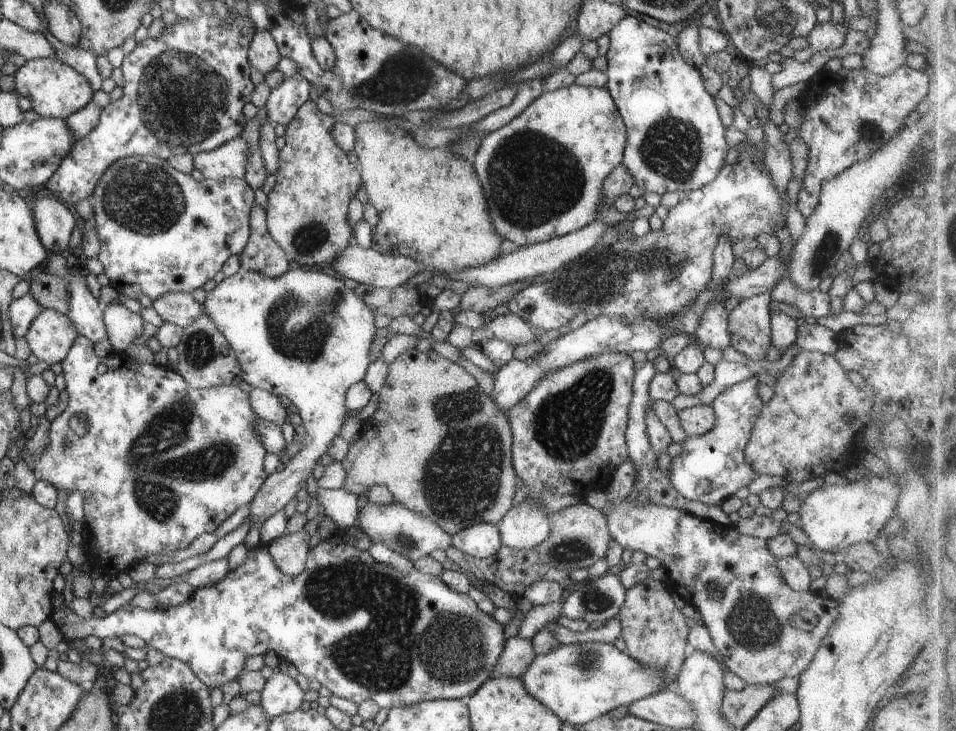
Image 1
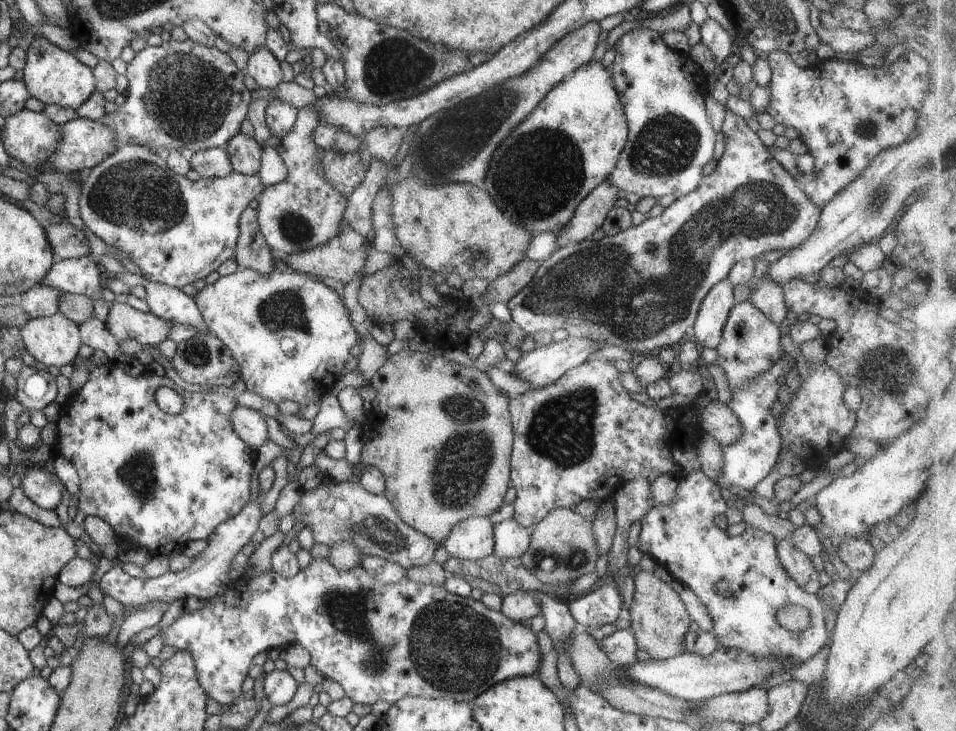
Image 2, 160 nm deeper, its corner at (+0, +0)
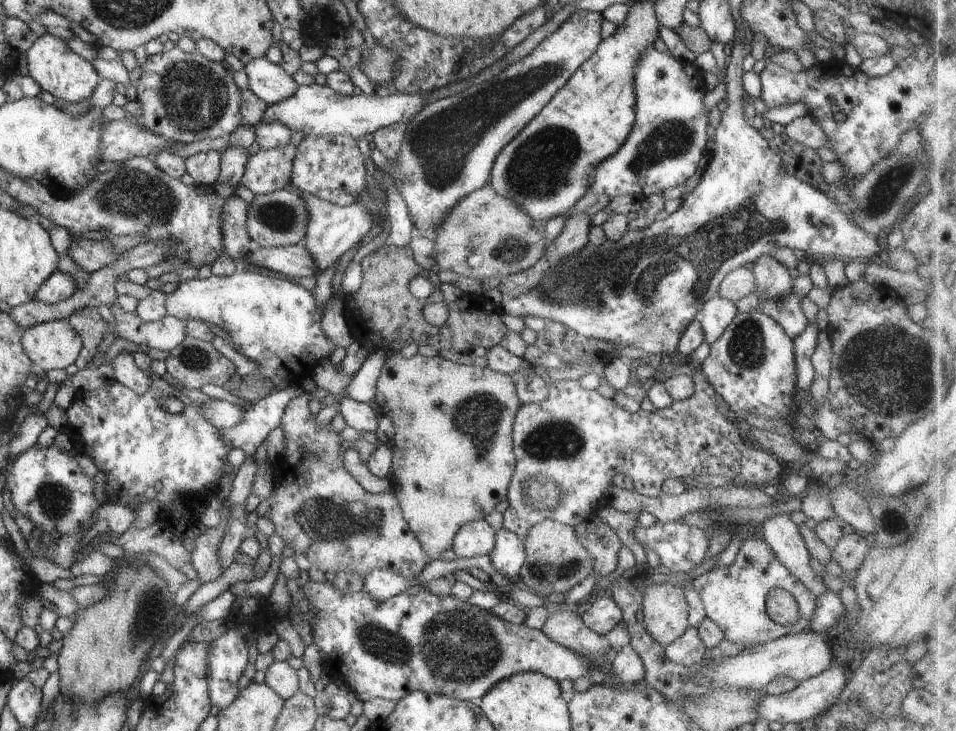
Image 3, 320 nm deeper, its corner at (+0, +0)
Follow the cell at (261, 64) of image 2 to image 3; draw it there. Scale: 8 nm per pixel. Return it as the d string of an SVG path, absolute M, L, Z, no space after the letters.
M266 57L249 62L245 65L244 72L249 78L248 89L267 105L273 105L294 96L299 87L293 75L289 75L280 65L271 63Z

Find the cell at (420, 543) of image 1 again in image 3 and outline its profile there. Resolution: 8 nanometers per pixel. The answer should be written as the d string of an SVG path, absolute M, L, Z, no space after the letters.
M307 393L293 398L288 402L284 414L281 418L280 428L284 435L285 445L284 450L277 456L275 463L272 464L273 470L273 491L271 492L270 508L265 513L265 517L272 522L275 526L275 533L284 540L285 544L289 544L294 549L295 553L306 554L309 558L311 564L315 564L322 570L324 573L330 572L332 570L333 564L337 564L336 568L339 570L344 570L346 572L357 572L360 576L365 577L367 574L370 574L374 569L386 569L394 571L398 575L402 575L407 579L415 578L415 576L424 570L424 567L432 560L421 547L418 537L410 530L406 519L404 518L400 503L394 494L387 493L370 493L366 491L360 483L352 477L352 474L344 467L344 447L342 442L344 439L340 435L338 430L335 430L332 425L326 424L320 426L316 423L314 414L310 411L310 400L314 396Z

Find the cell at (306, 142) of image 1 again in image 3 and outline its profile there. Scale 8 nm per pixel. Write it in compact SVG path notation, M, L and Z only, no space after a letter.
M284 188L265 195L254 195L247 209L246 230L261 247L283 247L303 242L309 216L305 199L296 191Z

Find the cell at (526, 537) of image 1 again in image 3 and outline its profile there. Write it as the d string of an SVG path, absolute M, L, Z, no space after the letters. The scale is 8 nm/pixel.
M502 527L495 532L495 547L491 552L492 566L506 576L506 582L519 584L525 561L524 540Z

